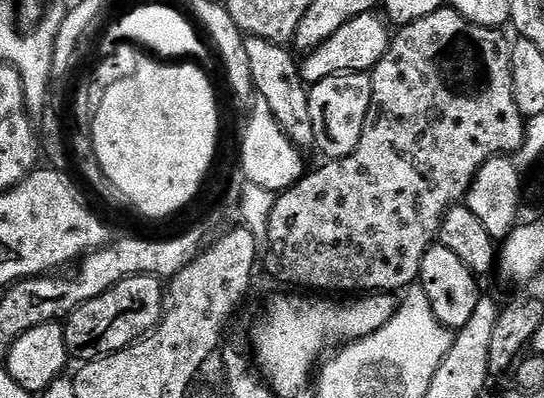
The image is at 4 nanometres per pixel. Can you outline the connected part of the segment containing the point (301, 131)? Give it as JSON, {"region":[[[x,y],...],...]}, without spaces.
{"region":[[[254,35],[246,38],[245,48],[247,49],[247,65],[251,65],[253,91],[263,101],[267,101],[267,105],[271,105],[271,113],[275,117],[277,124],[280,125],[281,132],[299,149],[306,149],[305,147],[310,147],[310,149],[316,148],[315,125],[311,125],[311,109],[309,108],[309,87],[301,76],[301,65],[298,56],[292,50],[289,52],[288,46],[272,43]]]}

